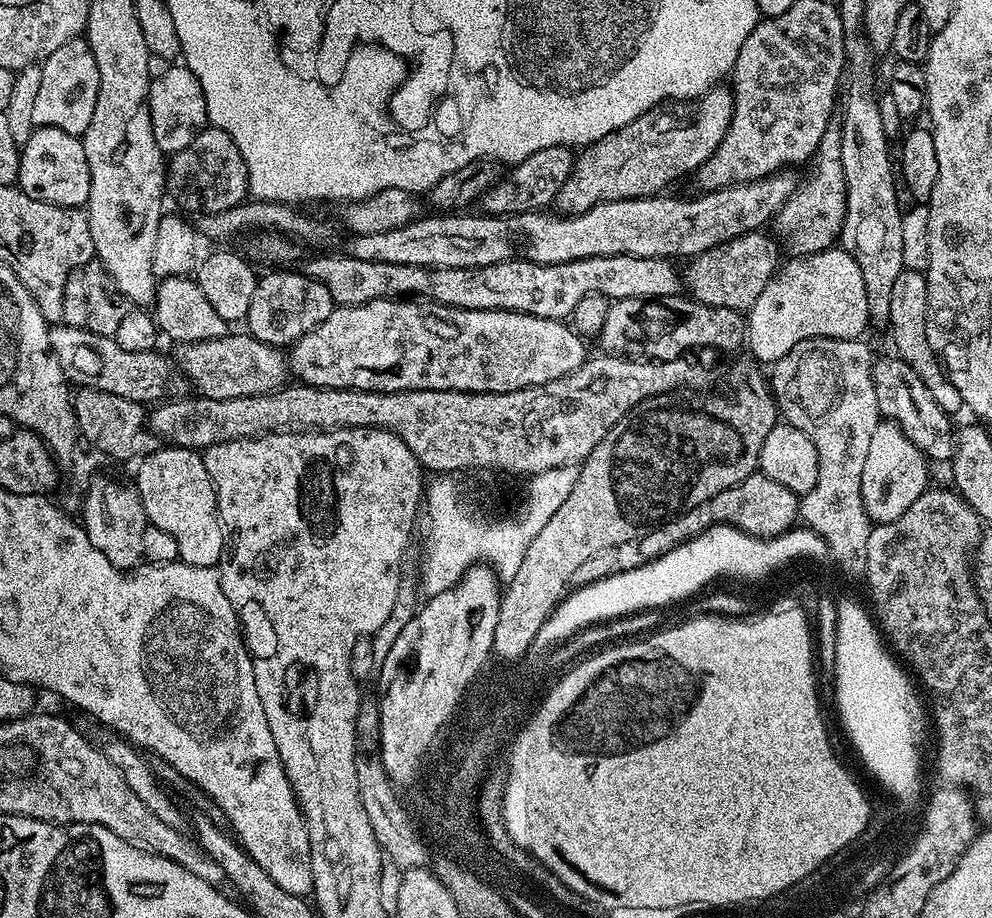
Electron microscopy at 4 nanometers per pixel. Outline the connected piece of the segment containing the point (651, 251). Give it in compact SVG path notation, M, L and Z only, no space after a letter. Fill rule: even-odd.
M785 170L775 172L774 175L767 176L765 180L751 180L749 184L737 184L730 188L715 188L700 194L704 196L698 197L697 200L679 200L676 196L659 194L630 200L606 201L594 206L590 210L586 210L584 213L576 215L553 214L554 216L551 216L550 213L552 212L548 210L541 210L539 212L513 212L506 216L490 216L487 214L479 214L480 216L460 216L464 214L421 215L419 218L410 221L406 226L398 226L398 230L382 230L382 234L349 235L347 237L349 240L345 242L343 251L349 256L365 260L366 262L390 262L398 266L422 266L423 268L477 268L478 266L494 266L498 262L506 262L507 260L525 260L526 262L538 262L539 264L565 264L566 262L574 262L582 258L598 258L599 256L633 256L634 258L658 258L659 260L677 258L676 256L691 258L693 256L700 256L703 252L710 250L714 246L725 244L734 238L744 236L748 232L763 229L765 227L763 224L767 220L769 223L775 217L776 213L780 211L783 204L794 194L798 183L798 176L795 176L794 173L795 171Z

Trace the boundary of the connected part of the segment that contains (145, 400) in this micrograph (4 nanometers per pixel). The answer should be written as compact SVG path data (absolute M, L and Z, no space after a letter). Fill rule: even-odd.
M63 322L49 327L48 344L64 372L64 379L80 388L97 388L106 394L118 394L145 406L163 401L169 395L167 392L172 384L174 368L169 357L167 360L159 356L159 351L122 350L113 337L99 336L87 328L75 328Z

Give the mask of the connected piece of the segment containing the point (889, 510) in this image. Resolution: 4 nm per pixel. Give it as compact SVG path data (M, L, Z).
M881 419L880 425L870 438L870 451L866 454L866 467L862 470L862 502L873 525L894 522L918 502L918 498L928 491L928 467L930 461L897 424Z

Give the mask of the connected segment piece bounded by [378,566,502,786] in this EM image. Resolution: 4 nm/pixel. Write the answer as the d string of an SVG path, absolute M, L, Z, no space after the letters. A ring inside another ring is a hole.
M491 567L468 569L449 592L429 596L419 605L406 626L402 626L398 638L394 638L390 654L379 661L380 754L385 774L393 785L408 784L415 778L416 771L420 768L420 759L427 754L436 735L445 731L446 725L453 719L452 711L459 706L464 691L471 686L472 679L479 674L480 667L487 662L488 656L490 660L493 655L494 626L498 626L501 595L501 581Z

